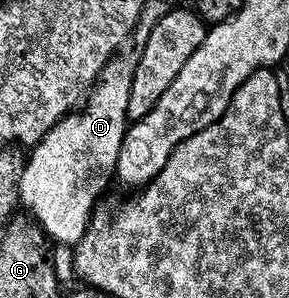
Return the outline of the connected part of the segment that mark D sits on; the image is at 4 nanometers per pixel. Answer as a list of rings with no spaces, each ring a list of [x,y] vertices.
[[[119,52],[108,60],[108,64],[101,70],[100,76],[81,108],[71,111],[59,120],[40,141],[31,147],[28,157],[25,159],[18,197],[21,205],[23,207],[26,205],[27,211],[25,210],[25,213],[30,215],[37,225],[41,226],[43,233],[51,241],[56,240],[62,244],[68,244],[68,246],[77,245],[90,223],[90,216],[97,205],[96,200],[110,180],[112,182],[115,177],[120,146],[130,123],[127,112],[128,96],[131,95],[134,70],[138,63],[137,53],[126,53]]]

